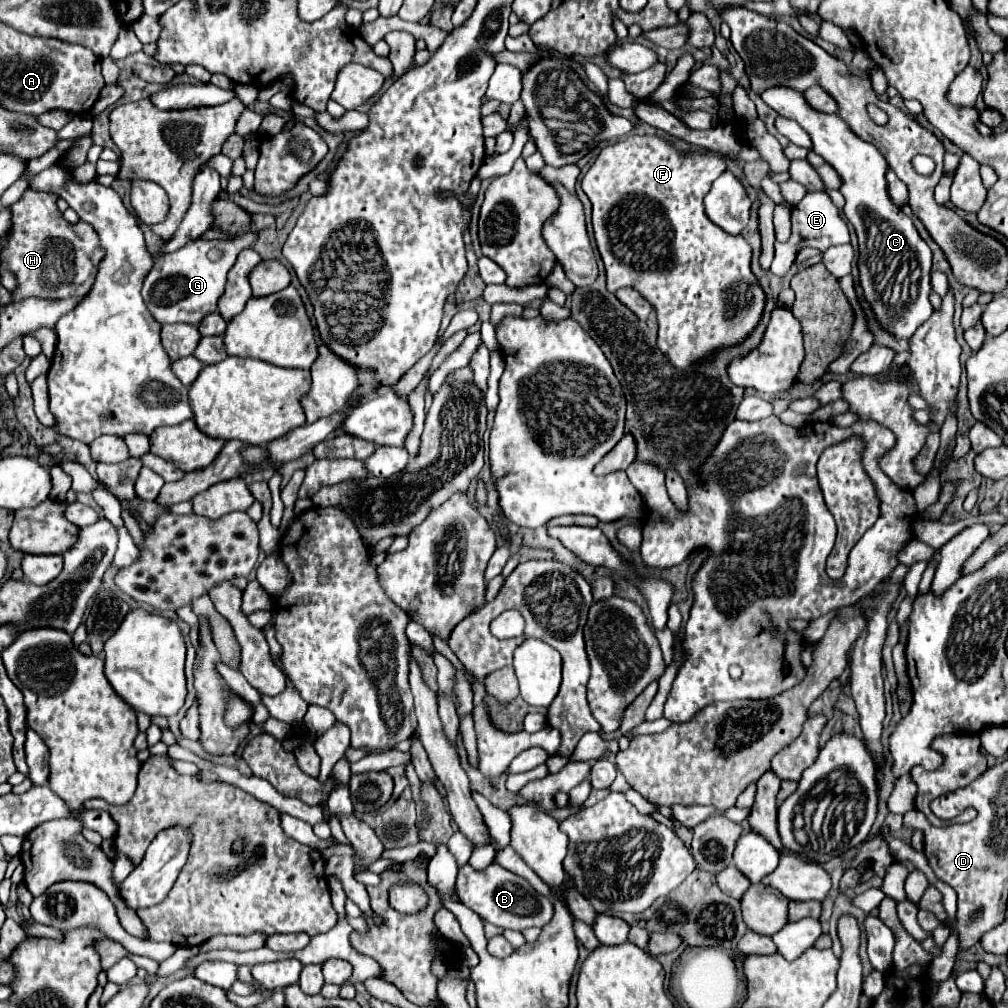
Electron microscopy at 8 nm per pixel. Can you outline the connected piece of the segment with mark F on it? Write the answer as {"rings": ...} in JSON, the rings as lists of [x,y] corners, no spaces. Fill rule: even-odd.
{"rings":[[[625,137],[619,139],[617,143],[609,143],[607,147],[601,149],[599,157],[595,159],[595,163],[589,167],[589,171],[585,173],[581,187],[587,193],[589,201],[593,203],[593,231],[595,231],[595,241],[599,247],[599,253],[605,261],[605,269],[607,269],[607,289],[609,291],[617,291],[619,287],[633,287],[637,289],[657,311],[657,319],[659,319],[659,339],[657,339],[657,347],[659,351],[663,351],[667,355],[667,359],[677,367],[677,369],[687,369],[693,363],[707,359],[709,353],[713,349],[719,349],[723,345],[733,345],[739,343],[747,337],[747,333],[759,323],[763,305],[765,305],[765,293],[761,291],[761,287],[757,285],[755,275],[749,269],[749,261],[751,261],[751,247],[749,243],[741,237],[741,235],[729,235],[725,233],[721,227],[717,227],[715,223],[709,221],[709,217],[703,211],[703,197],[707,195],[707,191],[711,189],[711,183],[725,171],[725,161],[713,155],[683,155],[677,149],[669,147],[663,139],[659,137]]]}

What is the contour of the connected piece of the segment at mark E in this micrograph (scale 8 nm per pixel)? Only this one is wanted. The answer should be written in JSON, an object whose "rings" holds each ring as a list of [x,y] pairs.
{"rings":[[[811,191],[807,193],[791,211],[791,223],[793,226],[793,233],[789,237],[789,241],[785,243],[774,244],[774,258],[771,263],[771,273],[777,275],[777,277],[785,277],[787,271],[789,271],[791,265],[795,263],[795,257],[797,253],[807,247],[809,243],[813,243],[815,247],[817,245],[823,245],[823,247],[817,247],[819,251],[825,251],[827,247],[834,245],[843,245],[843,243],[849,243],[849,227],[847,223],[841,219],[839,215],[839,209],[831,203],[831,199],[827,197],[827,193],[817,193],[817,191]]]}

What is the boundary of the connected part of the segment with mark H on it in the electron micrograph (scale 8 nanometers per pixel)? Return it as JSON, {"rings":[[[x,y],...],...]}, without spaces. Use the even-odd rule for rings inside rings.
{"rings":[[[25,189],[21,199],[9,205],[11,229],[9,245],[1,251],[1,269],[9,269],[17,277],[17,285],[11,291],[11,303],[21,301],[21,297],[49,297],[49,301],[83,297],[93,285],[99,259],[103,257],[97,233],[83,221],[69,225],[57,209],[57,200],[56,194]]]}

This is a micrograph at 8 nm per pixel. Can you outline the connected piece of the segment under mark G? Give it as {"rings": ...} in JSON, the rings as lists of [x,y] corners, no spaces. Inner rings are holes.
{"rings":[[[245,235],[235,241],[215,239],[215,241],[189,241],[189,245],[177,249],[177,253],[167,253],[155,259],[153,269],[143,283],[143,301],[157,323],[189,323],[199,325],[199,321],[217,309],[217,299],[223,293],[227,271],[233,267],[241,249],[253,245],[255,235]]]}

